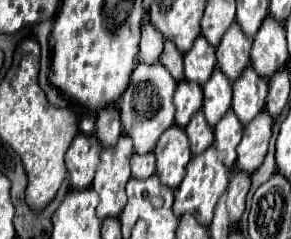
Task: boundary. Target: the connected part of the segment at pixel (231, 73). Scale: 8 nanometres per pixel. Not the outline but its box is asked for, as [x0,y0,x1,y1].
[217,23,251,81]

